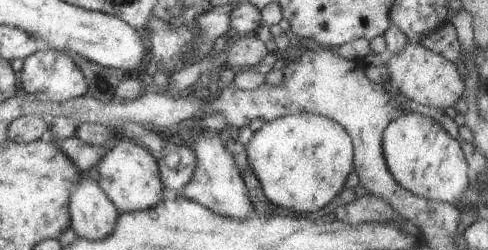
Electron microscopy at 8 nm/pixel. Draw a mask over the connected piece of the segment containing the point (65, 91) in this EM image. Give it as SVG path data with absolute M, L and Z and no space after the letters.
M38 50L25 57L20 71L20 83L24 91L43 102L65 102L82 97L88 91L88 80L74 58L58 50Z

